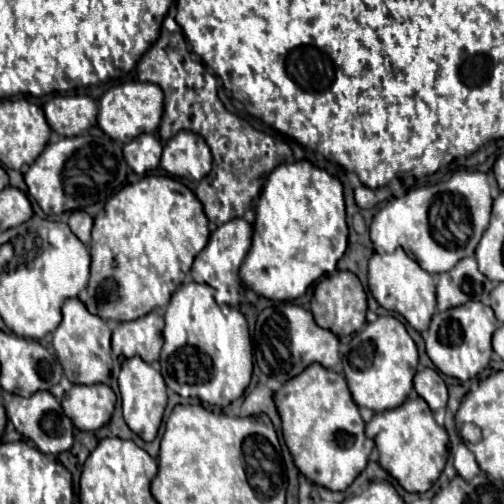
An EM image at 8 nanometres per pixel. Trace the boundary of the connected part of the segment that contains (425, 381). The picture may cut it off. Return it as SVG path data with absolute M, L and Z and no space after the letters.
M424 368L422 372L418 372L414 376L414 388L416 388L418 396L426 400L426 404L430 406L432 412L438 412L440 408L446 408L448 390L446 390L446 384L436 370Z

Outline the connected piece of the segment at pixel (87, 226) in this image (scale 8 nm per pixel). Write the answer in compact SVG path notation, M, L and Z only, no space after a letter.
M76 210L70 214L70 220L68 220L68 226L70 230L84 242L88 244L90 242L90 232L92 232L92 218L82 212L82 210Z

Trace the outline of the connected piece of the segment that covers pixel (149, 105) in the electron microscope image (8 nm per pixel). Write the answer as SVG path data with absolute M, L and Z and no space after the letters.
M126 82L110 88L102 98L100 98L100 114L98 114L98 126L108 134L112 140L120 142L130 142L136 138L136 134L142 132L156 132L160 126L162 118L162 108L164 108L164 96L160 86L150 84L150 82Z

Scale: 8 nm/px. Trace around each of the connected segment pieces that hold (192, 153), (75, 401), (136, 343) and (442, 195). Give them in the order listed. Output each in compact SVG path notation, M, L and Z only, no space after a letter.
M182 130L176 136L172 136L164 146L160 166L172 176L200 180L212 168L210 148L198 134Z
M74 384L62 398L64 414L72 420L78 430L94 432L106 426L112 418L116 394L106 384L82 386Z
M150 312L132 322L120 322L112 332L112 352L116 356L140 356L144 362L154 362L164 346L164 318Z
M454 172L450 180L434 184L434 186L424 186L410 190L402 198L390 200L372 220L370 224L370 238L374 242L376 252L394 252L398 246L402 246L408 254L416 258L416 262L430 274L442 274L452 270L460 258L474 256L474 250L480 242L480 236L488 228L490 220L490 208L492 208L492 196L490 196L490 186L488 178L484 172Z

